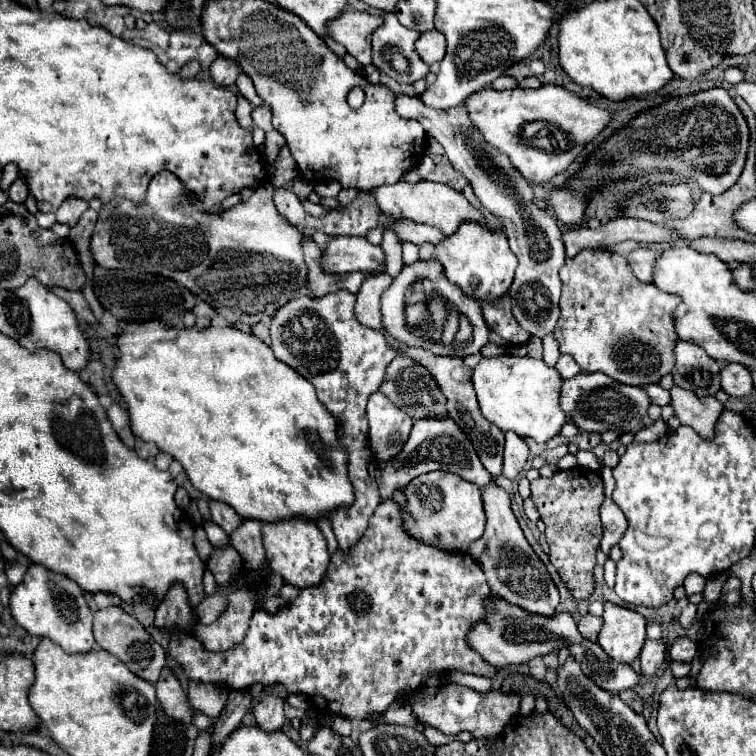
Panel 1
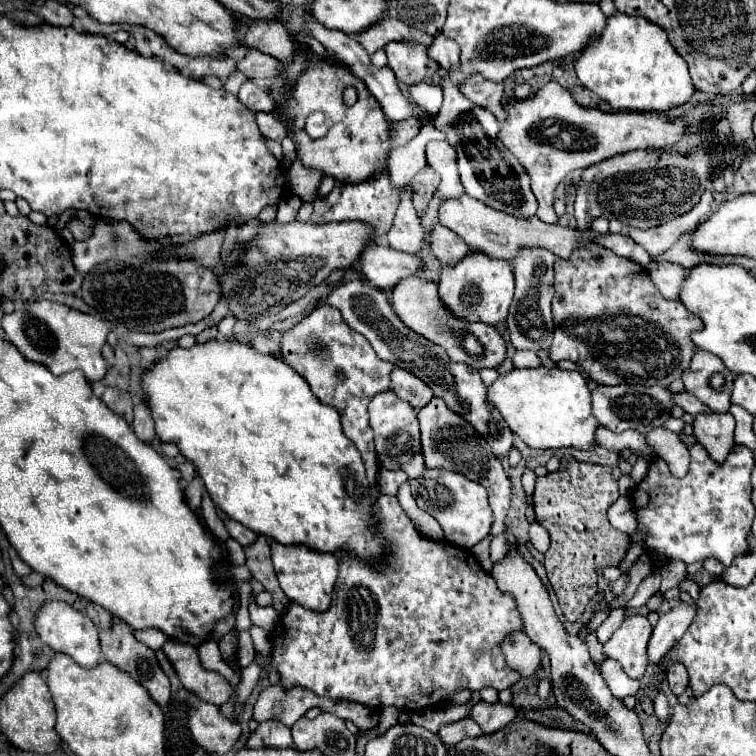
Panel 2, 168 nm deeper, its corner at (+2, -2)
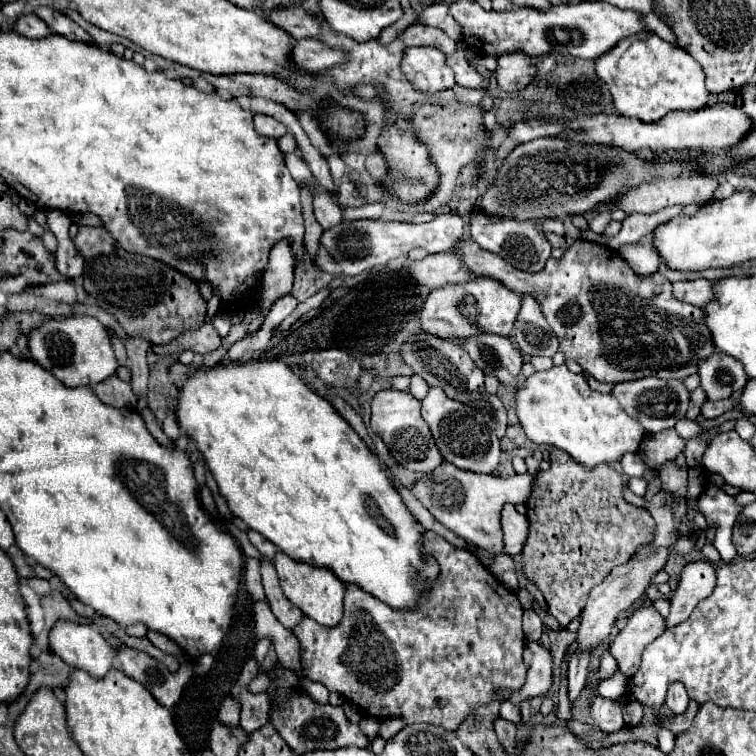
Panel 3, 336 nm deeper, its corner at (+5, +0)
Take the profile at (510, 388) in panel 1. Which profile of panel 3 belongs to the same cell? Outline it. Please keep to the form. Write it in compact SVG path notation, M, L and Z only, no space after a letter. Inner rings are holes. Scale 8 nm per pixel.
M566 365L552 367L548 371L536 371L534 375L530 375L526 379L526 383L520 389L514 391L514 399L516 399L518 423L530 441L534 441L538 445L550 445L550 447L562 449L568 455L572 455L578 463L582 463L590 469L594 469L600 463L618 461L626 451L638 451L640 441L644 437L644 431L636 423L636 419L628 417L612 395L602 395L596 391L590 391L584 375L568 371Z

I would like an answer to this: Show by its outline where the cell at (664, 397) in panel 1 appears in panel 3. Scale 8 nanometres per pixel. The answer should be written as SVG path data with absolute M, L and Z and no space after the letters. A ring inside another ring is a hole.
M708 399L702 403L702 407L700 407L700 415L702 417L706 417L706 419L716 419L716 417L720 417L722 413L726 413L726 411L730 411L732 409L732 403L728 401L728 399L724 399L724 401L718 401L718 403L710 403Z

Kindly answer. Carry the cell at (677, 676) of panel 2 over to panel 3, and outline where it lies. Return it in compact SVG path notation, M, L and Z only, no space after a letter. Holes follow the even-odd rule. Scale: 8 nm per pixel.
M678 681L678 683L672 683L670 687L668 687L668 695L666 695L666 705L672 709L672 713L682 713L682 711L686 711L686 707L688 707L688 693L686 693L686 689L684 689L684 685Z

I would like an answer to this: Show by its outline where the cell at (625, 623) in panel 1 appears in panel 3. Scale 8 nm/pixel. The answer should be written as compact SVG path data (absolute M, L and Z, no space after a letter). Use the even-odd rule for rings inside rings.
M654 607L636 611L628 625L610 641L608 651L618 663L618 669L632 677L642 661L642 651L664 633L664 617L656 613Z

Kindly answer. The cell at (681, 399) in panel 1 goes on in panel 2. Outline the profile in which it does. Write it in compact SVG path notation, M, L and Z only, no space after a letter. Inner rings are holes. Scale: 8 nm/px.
M701 413L695 417L695 437L713 457L713 461L725 461L727 453L733 451L733 427L735 419L731 413Z

